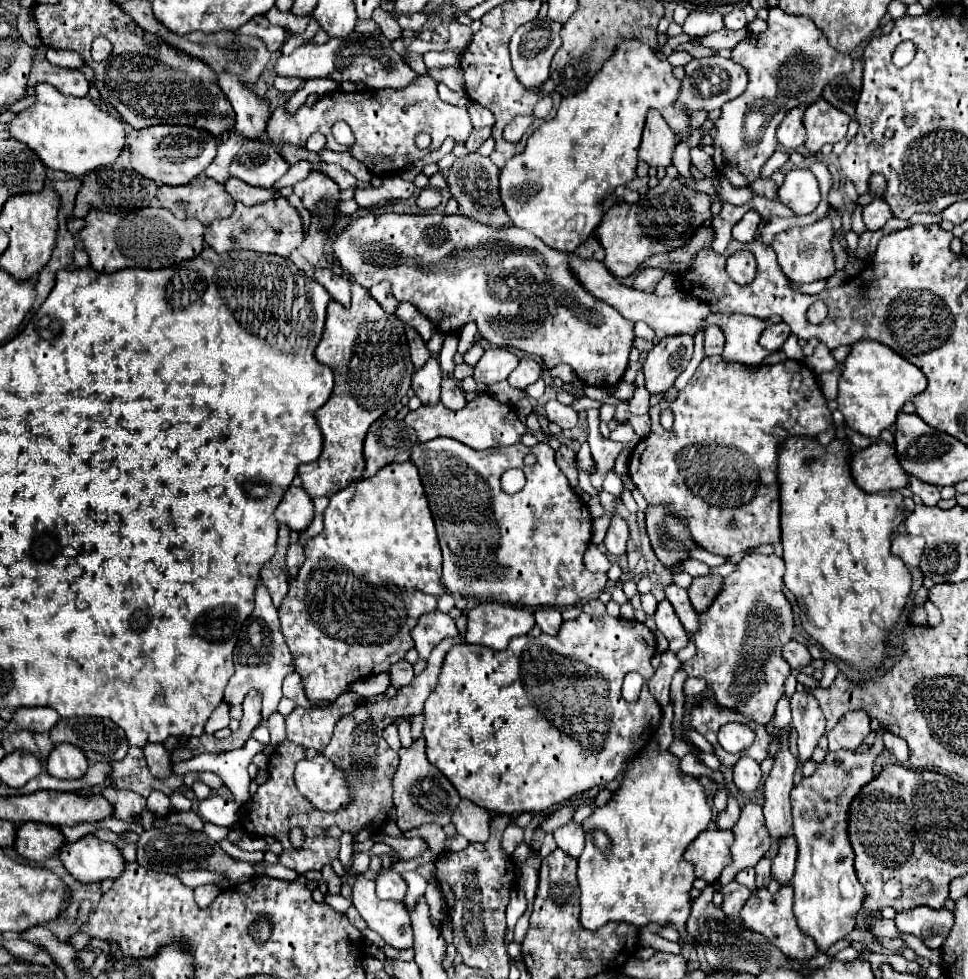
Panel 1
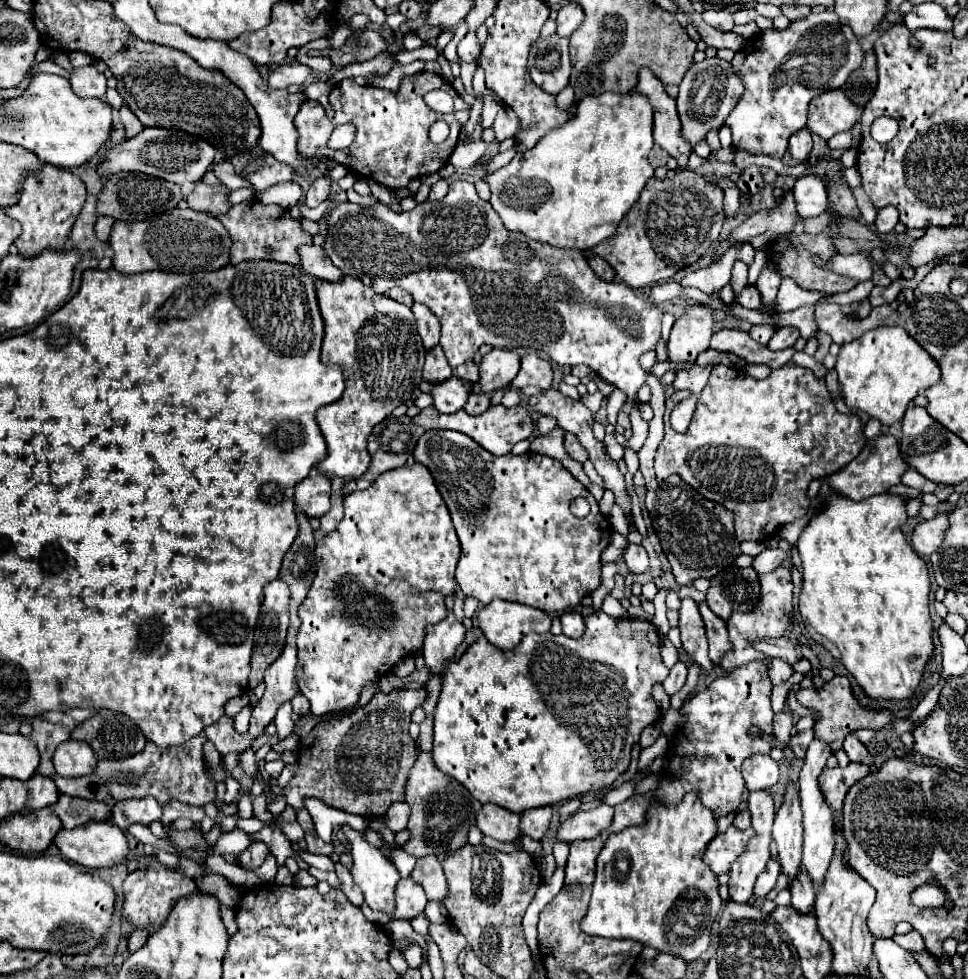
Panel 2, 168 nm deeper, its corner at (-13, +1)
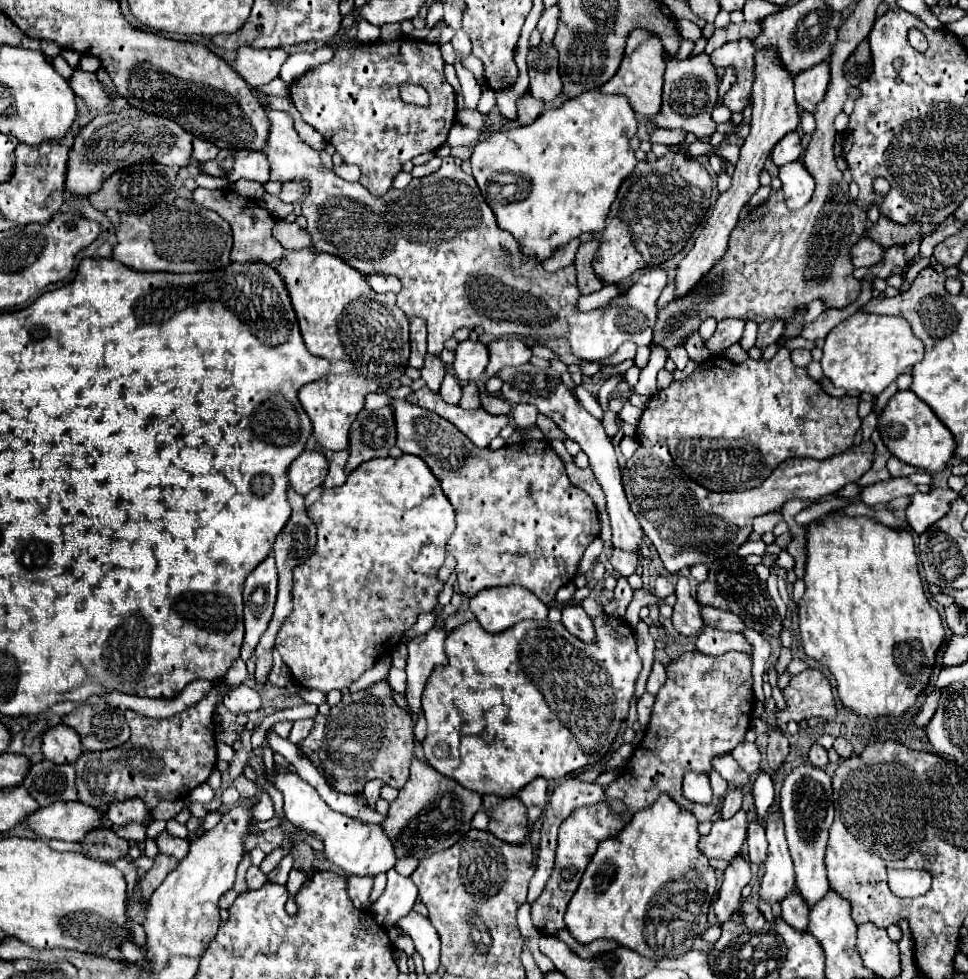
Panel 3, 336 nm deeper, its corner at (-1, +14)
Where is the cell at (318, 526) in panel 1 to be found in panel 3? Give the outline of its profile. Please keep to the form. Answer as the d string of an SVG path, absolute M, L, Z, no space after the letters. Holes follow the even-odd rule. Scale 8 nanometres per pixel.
M391 405L375 411L369 409L359 411L349 431L351 455L347 459L345 473L349 475L369 459L387 457L389 449L395 445L395 439L397 439L397 429Z

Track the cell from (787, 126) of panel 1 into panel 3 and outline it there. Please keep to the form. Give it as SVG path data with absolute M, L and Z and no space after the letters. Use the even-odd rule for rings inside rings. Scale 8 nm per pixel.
M791 131L791 133L787 133L787 137L783 137L775 145L775 149L771 153L771 159L773 159L773 163L777 167L783 167L783 165L787 165L791 161L797 161L797 157L801 155L801 151L803 149L799 145L799 135L797 135L797 131Z

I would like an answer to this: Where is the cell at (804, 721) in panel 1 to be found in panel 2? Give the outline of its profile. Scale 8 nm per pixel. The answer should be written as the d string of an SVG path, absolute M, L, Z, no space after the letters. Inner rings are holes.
M813 740L809 744L803 768L801 768L801 776L799 776L799 800L801 800L801 810L803 810L803 868L809 874L809 878L821 886L829 868L829 862L833 858L835 852L835 822L833 822L833 810L831 806L827 806L827 800L823 798L823 792L819 790L819 774L825 768L827 758L831 756L831 748L829 744L821 742L821 740Z

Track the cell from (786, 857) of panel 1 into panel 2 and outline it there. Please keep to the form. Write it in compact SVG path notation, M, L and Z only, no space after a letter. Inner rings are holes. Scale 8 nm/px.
M799 872L799 878L795 878L791 886L791 906L799 914L811 914L815 906L815 886L811 878L807 878L805 872Z

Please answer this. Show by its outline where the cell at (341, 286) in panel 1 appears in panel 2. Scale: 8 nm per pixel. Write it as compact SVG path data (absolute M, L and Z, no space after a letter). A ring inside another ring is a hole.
M315 244L299 246L299 258L301 258L303 270L307 274L313 274L315 278L321 278L327 282L339 282L339 278L343 278L341 270L333 266L333 262L327 258L321 246L315 246Z

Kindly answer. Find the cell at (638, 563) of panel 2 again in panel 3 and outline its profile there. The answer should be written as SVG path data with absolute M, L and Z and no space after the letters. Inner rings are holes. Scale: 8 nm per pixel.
M613 549L611 565L613 565L613 569L619 571L623 577L629 577L629 575L633 575L635 569L637 569L637 553L623 551L623 549Z

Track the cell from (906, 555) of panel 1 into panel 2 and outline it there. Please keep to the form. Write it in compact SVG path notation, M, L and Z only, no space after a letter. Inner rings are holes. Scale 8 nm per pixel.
M941 512L935 518L923 520L915 526L913 536L911 536L911 544L919 556L927 558L941 546L943 538L945 538L945 530L949 526L947 518L949 518L949 512Z

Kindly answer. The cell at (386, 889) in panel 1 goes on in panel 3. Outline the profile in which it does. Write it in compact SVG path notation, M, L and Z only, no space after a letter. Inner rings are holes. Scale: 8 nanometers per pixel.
M395 869L387 873L387 887L377 903L371 905L371 915L385 929L393 927L397 919L407 915L417 901L417 887L411 877L399 875Z

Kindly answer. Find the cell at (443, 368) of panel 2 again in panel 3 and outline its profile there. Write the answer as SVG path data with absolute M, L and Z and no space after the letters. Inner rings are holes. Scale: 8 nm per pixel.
M427 353L427 355L425 355L425 365L423 365L423 369L421 369L421 377L425 379L427 387L429 387L431 391L439 391L439 385L441 385L441 381L443 381L443 375L445 375L445 365L443 365L443 361L441 361L437 355Z

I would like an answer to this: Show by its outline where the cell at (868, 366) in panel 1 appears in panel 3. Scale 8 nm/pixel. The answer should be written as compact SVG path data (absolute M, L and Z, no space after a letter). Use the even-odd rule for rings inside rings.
M857 311L837 327L829 331L823 345L823 373L833 381L835 387L847 391L855 389L859 393L871 393L877 397L885 387L889 387L901 373L911 371L917 361L925 355L921 339L911 331L911 325L903 317L875 315Z

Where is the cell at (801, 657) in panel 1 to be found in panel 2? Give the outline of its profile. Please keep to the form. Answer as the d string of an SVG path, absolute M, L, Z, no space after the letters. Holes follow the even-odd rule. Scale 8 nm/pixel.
M763 638L763 642L755 642L755 646L759 652L763 652L767 656L781 658L791 666L797 662L797 648L787 638Z

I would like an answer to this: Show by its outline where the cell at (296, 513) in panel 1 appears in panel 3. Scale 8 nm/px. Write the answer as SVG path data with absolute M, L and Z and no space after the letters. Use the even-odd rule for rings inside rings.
M303 451L289 467L289 485L295 493L305 497L311 489L323 483L327 469L329 469L329 463L323 453Z

